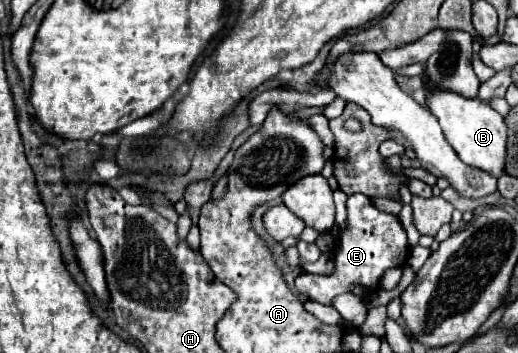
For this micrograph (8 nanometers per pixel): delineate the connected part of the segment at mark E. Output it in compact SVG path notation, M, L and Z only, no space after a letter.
M363 194L349 196L347 200L347 226L343 234L339 236L335 244L335 258L333 258L333 272L329 276L319 276L319 274L301 274L295 280L297 292L303 294L305 298L317 300L321 304L331 304L331 300L337 294L345 294L351 290L351 286L359 284L367 292L377 290L379 280L385 270L389 268L399 268L407 260L409 248L407 248L407 234L403 230L403 224L397 216L385 214L377 210L371 204L371 198Z

